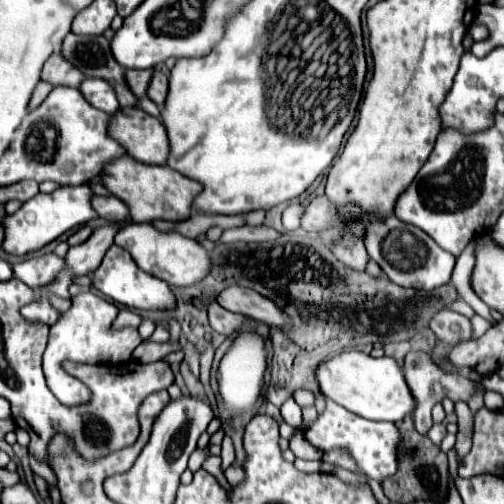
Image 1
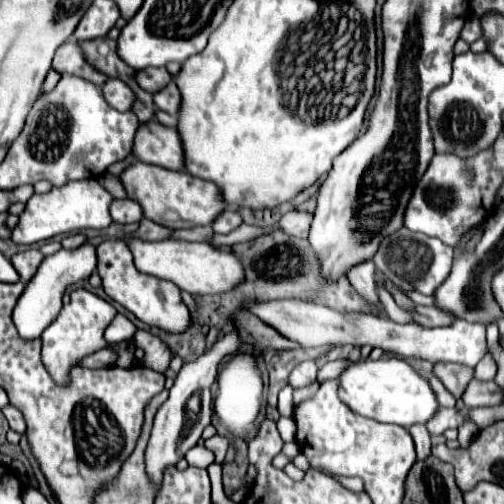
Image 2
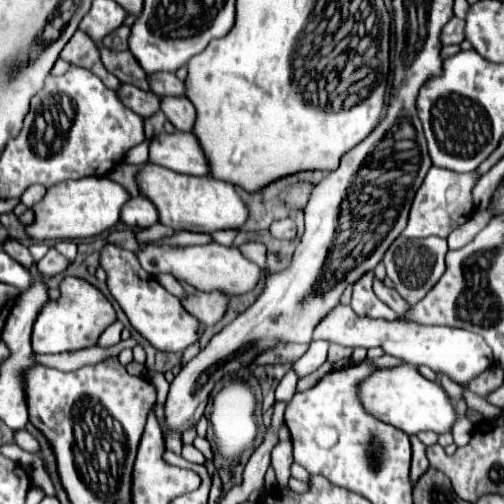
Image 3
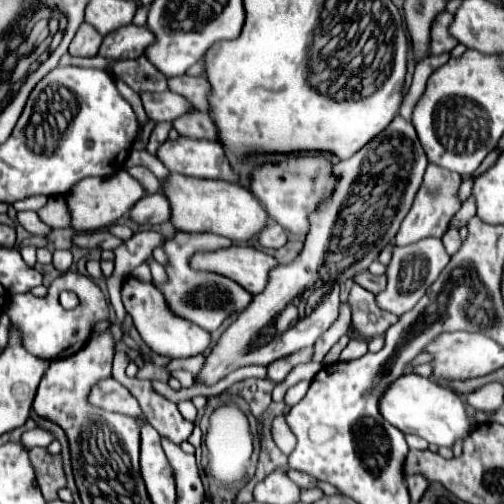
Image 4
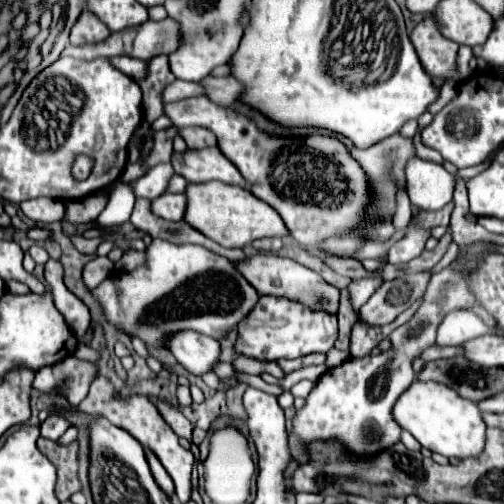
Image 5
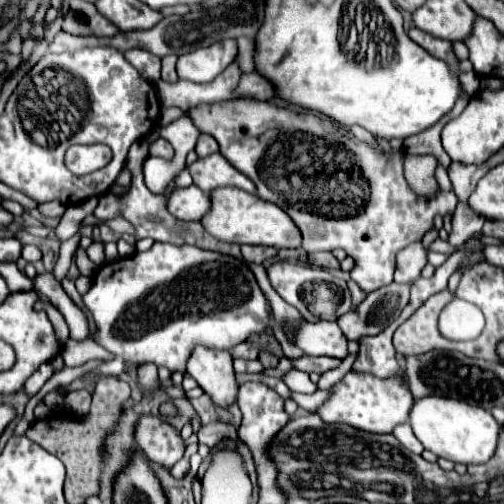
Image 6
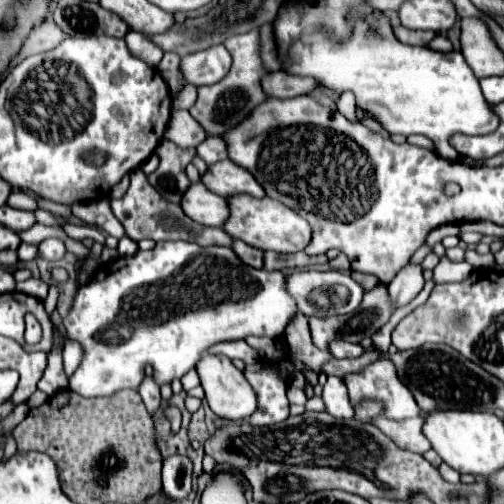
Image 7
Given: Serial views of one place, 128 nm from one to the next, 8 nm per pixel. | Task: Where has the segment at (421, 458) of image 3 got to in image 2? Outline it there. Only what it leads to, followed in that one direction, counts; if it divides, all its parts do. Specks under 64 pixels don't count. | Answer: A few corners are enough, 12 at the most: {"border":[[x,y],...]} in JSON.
{"border":[[414,424],[408,432],[414,438],[418,458],[430,456],[430,432]]}

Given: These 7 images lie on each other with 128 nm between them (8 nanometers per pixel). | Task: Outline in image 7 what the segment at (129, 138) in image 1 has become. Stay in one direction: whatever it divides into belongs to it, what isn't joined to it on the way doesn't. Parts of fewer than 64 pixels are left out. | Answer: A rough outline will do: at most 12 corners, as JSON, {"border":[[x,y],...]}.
{"border":[[232,160],[210,164],[202,184],[228,198],[264,188]]}

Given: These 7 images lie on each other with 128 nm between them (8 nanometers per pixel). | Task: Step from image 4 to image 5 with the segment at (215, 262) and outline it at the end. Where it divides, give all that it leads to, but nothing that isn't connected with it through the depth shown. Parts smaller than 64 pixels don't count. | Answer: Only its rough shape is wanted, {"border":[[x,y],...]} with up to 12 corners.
{"border":[[276,254],[234,262],[258,294],[338,310],[340,292]]}

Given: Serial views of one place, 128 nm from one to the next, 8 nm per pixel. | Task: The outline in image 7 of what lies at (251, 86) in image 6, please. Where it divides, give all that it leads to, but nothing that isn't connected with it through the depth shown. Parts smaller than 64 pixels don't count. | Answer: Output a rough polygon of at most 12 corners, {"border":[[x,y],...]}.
{"border":[[282,70],[264,76],[270,98],[296,98],[316,88],[312,78]]}

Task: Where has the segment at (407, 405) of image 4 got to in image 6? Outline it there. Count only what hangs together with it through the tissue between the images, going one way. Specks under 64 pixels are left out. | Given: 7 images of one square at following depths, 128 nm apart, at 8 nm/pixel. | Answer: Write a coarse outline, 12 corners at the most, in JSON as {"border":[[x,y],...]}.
{"border":[[442,396],[414,400],[422,446],[460,464],[492,458],[500,424]]}

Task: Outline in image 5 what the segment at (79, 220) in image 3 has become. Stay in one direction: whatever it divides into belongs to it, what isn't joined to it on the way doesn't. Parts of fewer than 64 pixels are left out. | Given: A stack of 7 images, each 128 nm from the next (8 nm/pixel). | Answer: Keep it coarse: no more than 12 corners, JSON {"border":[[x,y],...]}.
{"border":[[170,162],[130,182],[136,198],[154,200],[174,174]]}

